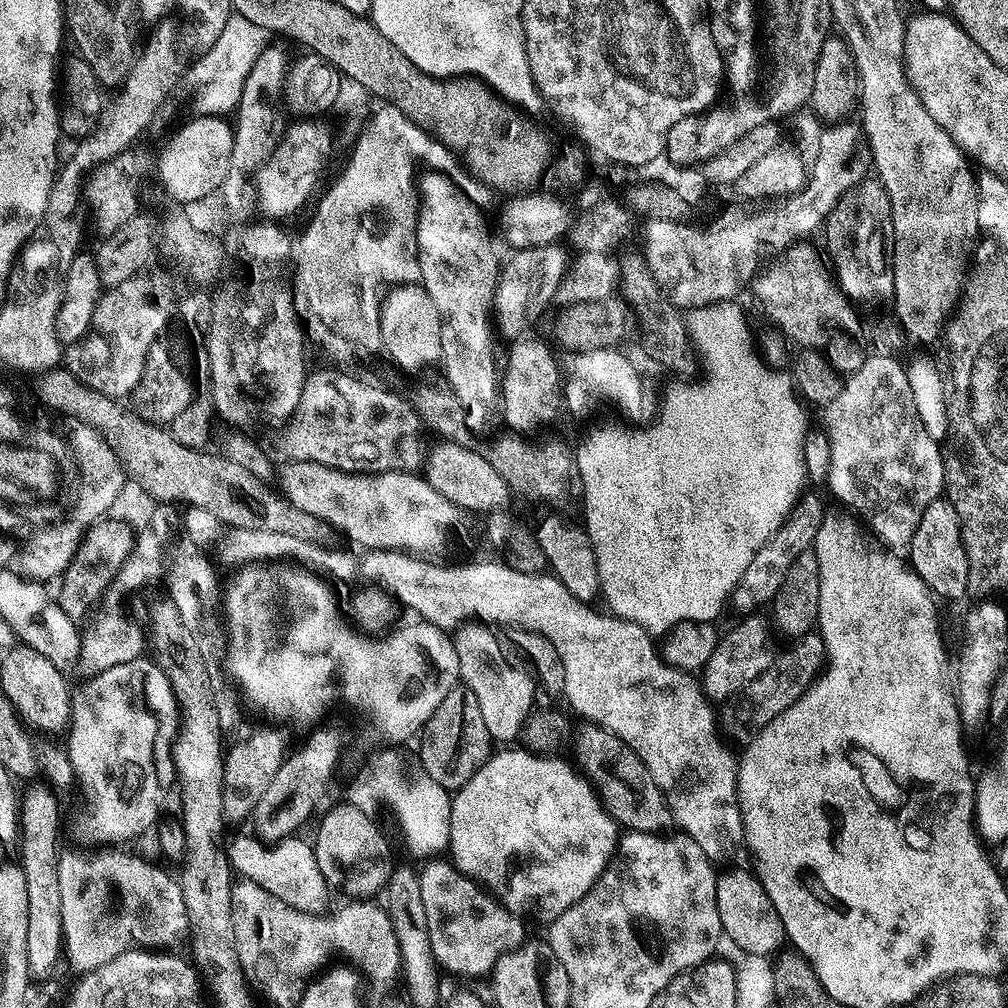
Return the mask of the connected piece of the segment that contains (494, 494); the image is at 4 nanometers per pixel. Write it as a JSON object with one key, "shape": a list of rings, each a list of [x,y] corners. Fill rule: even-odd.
{"shape":[[[429,430],[426,443],[427,459],[422,468],[422,475],[430,482],[430,486],[434,486],[434,490],[438,490],[438,494],[442,494],[442,498],[446,498],[465,513],[487,514],[508,508],[508,499],[513,498],[514,492],[488,458],[480,460],[478,453],[470,448],[464,448],[463,443],[437,430]]]}

